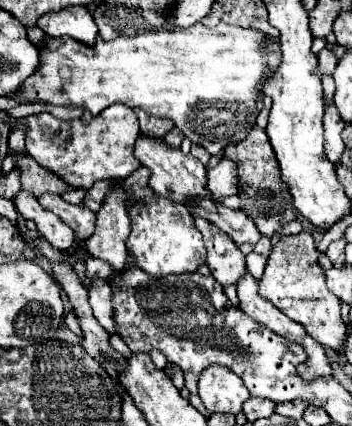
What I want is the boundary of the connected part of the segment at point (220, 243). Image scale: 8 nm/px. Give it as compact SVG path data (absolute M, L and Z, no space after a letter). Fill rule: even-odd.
M196 219L194 221L196 229L204 237L206 245L206 265L210 267L210 273L220 285L236 285L236 281L244 275L246 271L246 259L238 245L226 235L216 229L210 221Z

